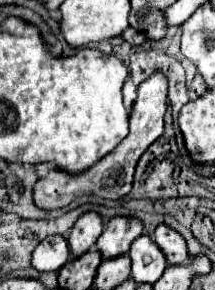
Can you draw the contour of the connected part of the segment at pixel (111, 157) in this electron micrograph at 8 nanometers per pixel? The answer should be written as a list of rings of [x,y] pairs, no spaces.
[[[151,75],[149,79],[145,79],[145,83],[141,83],[141,87],[137,89],[137,95],[139,97],[137,97],[131,117],[129,117],[131,119],[129,135],[105,159],[101,159],[101,163],[97,163],[97,167],[91,167],[89,171],[85,171],[85,175],[65,175],[61,171],[51,169],[45,179],[39,179],[33,185],[33,203],[39,209],[53,211],[53,209],[67,207],[79,195],[97,195],[103,199],[117,201],[117,199],[123,199],[131,191],[133,173],[135,173],[135,165],[137,165],[139,157],[149,149],[151,143],[155,143],[163,135],[163,115],[167,109],[167,105],[165,105],[165,101],[167,101],[165,75]]]

